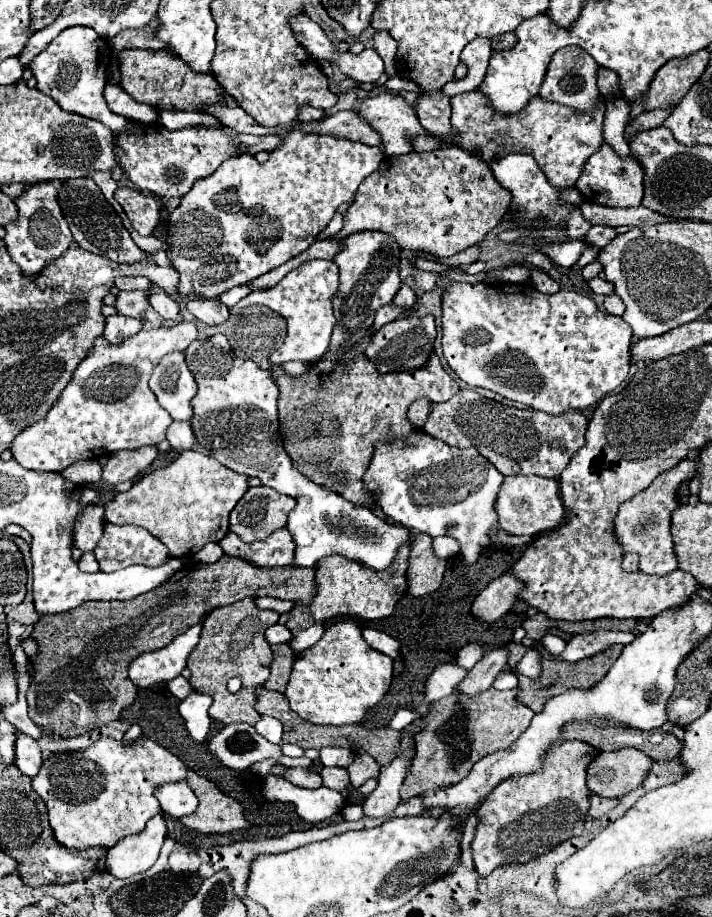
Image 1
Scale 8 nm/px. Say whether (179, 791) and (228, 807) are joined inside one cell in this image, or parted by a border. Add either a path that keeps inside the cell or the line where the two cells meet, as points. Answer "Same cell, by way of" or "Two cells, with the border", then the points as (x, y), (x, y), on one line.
Two cells, with the border (180, 819), (188, 816), (188, 814), (193, 814), (198, 807), (198, 797), (190, 788), (187, 779)

